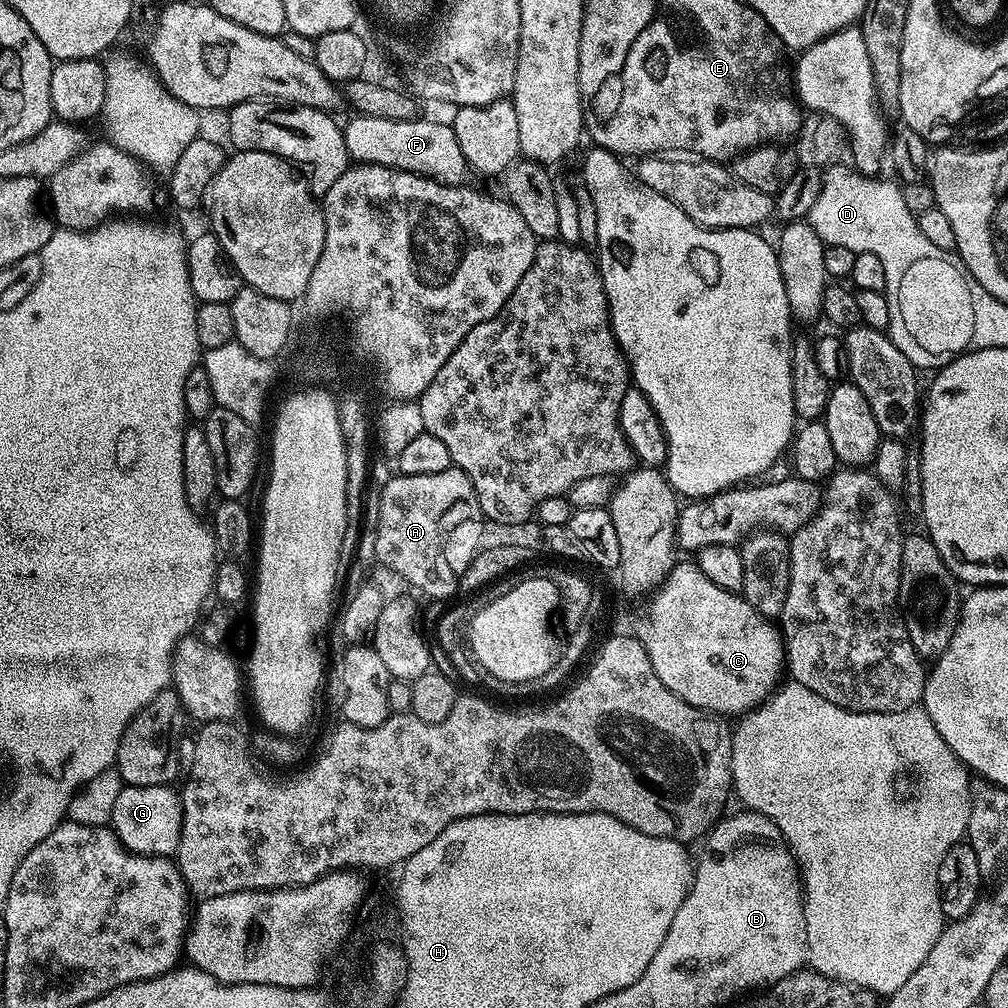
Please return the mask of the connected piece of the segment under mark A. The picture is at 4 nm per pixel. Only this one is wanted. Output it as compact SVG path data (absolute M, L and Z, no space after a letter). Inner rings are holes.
M455 466L442 470L442 474L393 475L381 491L378 507L376 559L385 564L396 576L413 584L420 592L444 600L460 592L460 579L470 562L480 551L478 538L485 522L474 486L461 468Z

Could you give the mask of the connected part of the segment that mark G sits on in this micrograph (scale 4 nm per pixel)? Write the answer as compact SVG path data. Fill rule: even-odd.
M167 784L158 786L125 786L118 794L110 827L124 847L140 856L171 857L178 850L182 834L180 792Z

